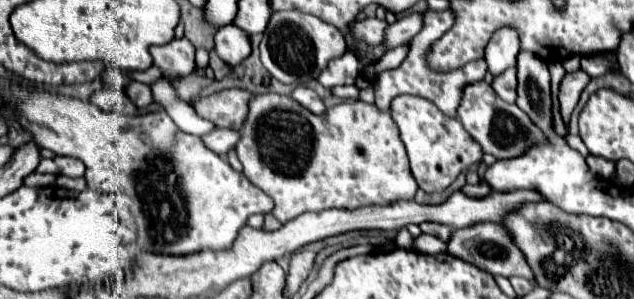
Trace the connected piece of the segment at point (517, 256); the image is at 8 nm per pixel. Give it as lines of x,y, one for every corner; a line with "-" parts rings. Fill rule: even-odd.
478,223
476,227
468,227
468,229
456,229
452,233
452,239
448,243
448,253
456,255
476,267
480,267
482,271
488,271
492,275
502,275
502,277
526,277
530,281
534,281
532,269
528,267
528,261
524,259
522,251
512,243
510,233
502,227
502,225
484,225

